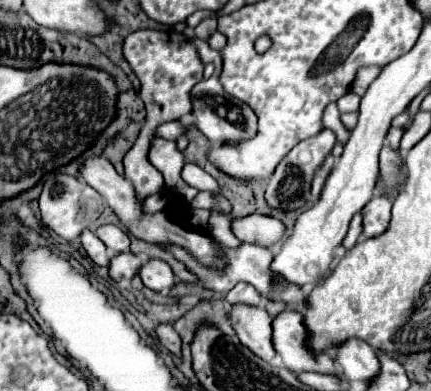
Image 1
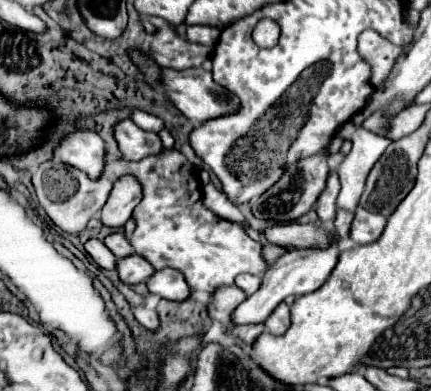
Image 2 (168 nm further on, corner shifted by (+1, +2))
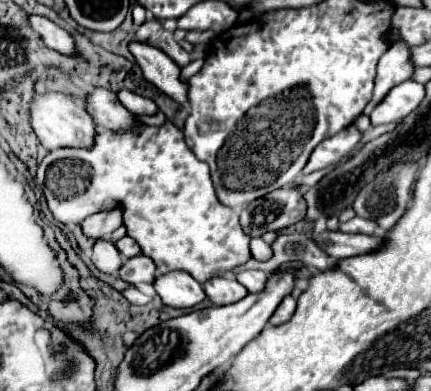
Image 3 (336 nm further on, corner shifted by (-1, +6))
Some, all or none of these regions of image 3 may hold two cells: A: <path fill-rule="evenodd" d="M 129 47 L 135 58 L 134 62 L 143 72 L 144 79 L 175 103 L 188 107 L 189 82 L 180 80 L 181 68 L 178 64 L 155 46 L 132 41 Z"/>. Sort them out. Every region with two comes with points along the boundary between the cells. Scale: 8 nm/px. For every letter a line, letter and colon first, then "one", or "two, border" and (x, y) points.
A: one

